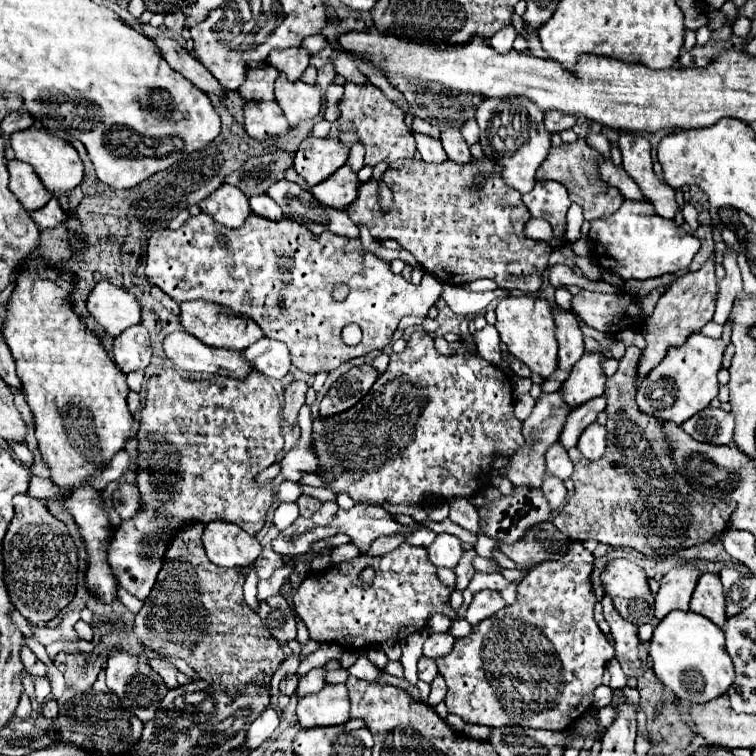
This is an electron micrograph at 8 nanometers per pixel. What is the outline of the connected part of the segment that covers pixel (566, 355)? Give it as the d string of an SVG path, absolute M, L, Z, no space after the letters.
M553 305L555 313L555 325L557 325L557 341L559 341L559 367L555 369L555 375L549 375L541 391L543 393L553 393L557 391L565 379L571 373L571 367L583 357L583 335L577 325L577 319L571 311L559 311L557 305Z

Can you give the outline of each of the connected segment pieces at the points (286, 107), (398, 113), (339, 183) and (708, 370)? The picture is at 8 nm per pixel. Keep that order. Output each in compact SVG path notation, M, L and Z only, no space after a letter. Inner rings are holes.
M283 73L275 81L275 99L281 105L291 127L297 127L299 121L317 117L321 109L321 91L315 85L303 81L291 83Z
M345 83L345 95L343 95L339 109L341 109L341 117L337 119L337 125L347 123L347 121L351 121L355 125L355 129L359 133L359 141L367 149L367 155L365 155L367 165L377 165L381 161L395 165L395 161L405 163L405 161L411 161L415 157L415 153L417 153L415 139L405 127L403 111L395 103L385 99L385 95L375 85L371 85L371 83L367 83L367 85Z
M343 165L339 171L335 171L335 175L331 175L331 179L325 179L323 183L311 187L311 193L325 207L345 211L345 207L353 203L353 199L357 197L357 187L359 187L357 173L349 165Z
M695 333L691 335L691 339L687 339L687 343L671 349L667 357L639 383L635 397L639 411L659 421L673 421L681 425L689 417L699 413L699 409L705 409L711 403L711 399L715 399L719 393L717 371L721 369L727 345L729 345L727 333L721 339L709 339L701 333Z

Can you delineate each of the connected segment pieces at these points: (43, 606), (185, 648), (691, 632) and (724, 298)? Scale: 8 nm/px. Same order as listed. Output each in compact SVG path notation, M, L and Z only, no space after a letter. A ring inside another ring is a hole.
M27 493L15 495L15 517L3 539L5 585L15 609L33 625L45 625L57 617L75 597L77 547L67 527L55 519L47 505Z
M195 523L171 541L157 583L153 585L151 595L143 601L143 607L135 617L133 631L143 645L153 647L161 655L175 655L185 659L201 679L205 679L211 685L223 687L229 695L235 695L249 681L259 679L259 683L263 683L263 679L271 679L271 675L279 669L285 657L279 643L271 639L269 631L263 627L259 615L255 615L243 601L245 577L239 575L239 567L215 567L203 551L201 533L203 523Z
M671 611L665 619L661 619L653 631L649 655L657 679L671 687L679 699L691 703L707 703L727 693L735 679L735 669L725 649L723 631L693 611Z
M729 247L725 251L725 259L723 259L723 267L725 267L725 279L719 281L719 297L717 297L717 309L713 315L715 323L725 323L727 315L733 307L735 295L739 293L741 287L741 273L739 273L739 265L737 265L737 251L733 247Z

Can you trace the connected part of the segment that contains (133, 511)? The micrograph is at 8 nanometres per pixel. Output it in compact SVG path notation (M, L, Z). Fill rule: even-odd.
M121 485L119 489L113 491L113 503L119 503L117 505L117 513L121 515L121 519L131 519L139 513L139 491L137 487L133 485Z

